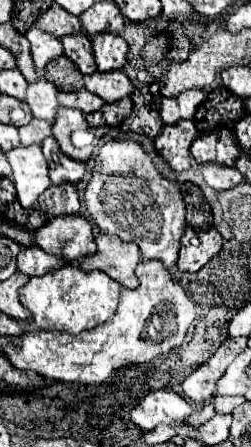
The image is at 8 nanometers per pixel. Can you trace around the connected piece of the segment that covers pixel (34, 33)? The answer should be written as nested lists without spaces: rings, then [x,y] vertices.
[[[31,27],[25,37],[31,43],[31,57],[35,61],[37,69],[43,69],[51,59],[59,57],[63,53],[63,45],[55,35],[49,35],[37,27]]]

